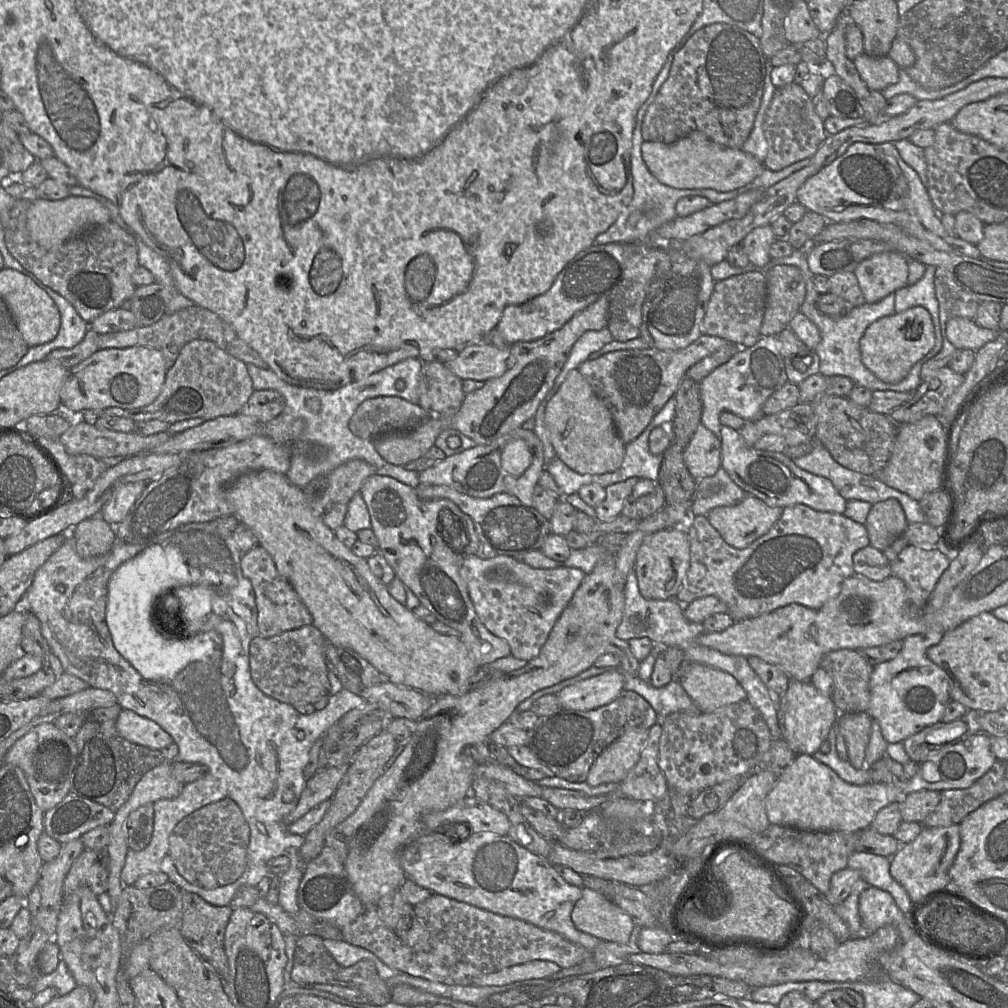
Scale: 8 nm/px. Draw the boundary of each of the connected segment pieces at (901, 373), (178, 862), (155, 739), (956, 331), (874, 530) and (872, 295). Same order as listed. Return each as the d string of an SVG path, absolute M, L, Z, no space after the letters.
M915 306L874 321L860 340L861 360L865 367L885 383L901 382L911 368L934 346L935 330L929 311Z
M225 798L184 817L169 836L168 854L178 873L189 883L205 889L231 884L247 867L250 830L239 806Z
M122 709L116 727L126 740L153 750L162 750L174 742L171 735L156 722L129 709Z
M953 317L947 322L946 333L949 341L958 349L979 350L997 338L1000 331L979 327L974 320Z
M888 499L873 504L865 523L869 545L883 552L904 535L908 525L903 508L897 500Z
M892 250L874 254L854 271L866 303L876 303L908 285L909 259Z

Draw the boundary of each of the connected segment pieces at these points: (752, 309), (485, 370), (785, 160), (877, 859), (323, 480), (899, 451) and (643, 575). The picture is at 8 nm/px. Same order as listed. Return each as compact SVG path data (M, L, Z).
M752 270L716 281L701 323L701 333L719 336L741 347L753 346L761 337L766 299L766 275L763 270Z
M485 342L472 343L458 351L457 357L445 365L462 380L471 379L486 382L498 378L506 372L509 355L509 347L499 349Z
M795 82L775 89L764 117L763 133L768 145L764 165L771 171L779 171L795 162L812 158L827 137L823 120L816 113L812 99Z
M853 852L848 867L859 872L861 879L870 886L887 891L900 910L907 915L911 904L908 893L890 874L891 858L867 852Z
M352 459L326 474L318 476L302 490L313 513L331 530L335 531L344 525L348 504L352 497L360 492L362 484L368 477L376 474L377 469L374 466L363 460Z
M928 415L913 424L898 425L893 451L877 478L916 501L939 490L944 454L944 427L936 416Z
M671 528L649 534L637 551L634 571L641 595L648 600L675 598L690 565L690 542L684 528Z

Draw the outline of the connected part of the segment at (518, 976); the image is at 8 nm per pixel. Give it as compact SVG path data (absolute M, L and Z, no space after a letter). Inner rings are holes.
M534 960L479 977L473 981L472 986L502 986L529 979L546 979L560 970L561 967L555 962Z

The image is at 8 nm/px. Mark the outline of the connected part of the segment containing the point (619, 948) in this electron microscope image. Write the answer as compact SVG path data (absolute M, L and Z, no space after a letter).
M634 921L634 928L627 943L601 940L599 948L594 953L595 960L601 968L615 966L627 962L632 953L641 952L638 948L638 937L642 927Z

